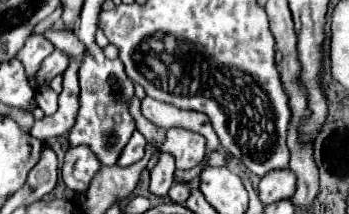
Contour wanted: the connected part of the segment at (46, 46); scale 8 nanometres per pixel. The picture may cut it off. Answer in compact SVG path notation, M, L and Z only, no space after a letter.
M31 34L29 40L25 42L25 46L19 50L17 58L23 62L33 88L37 88L35 86L35 74L43 62L43 58L49 56L51 52L53 52L53 44L43 34Z

